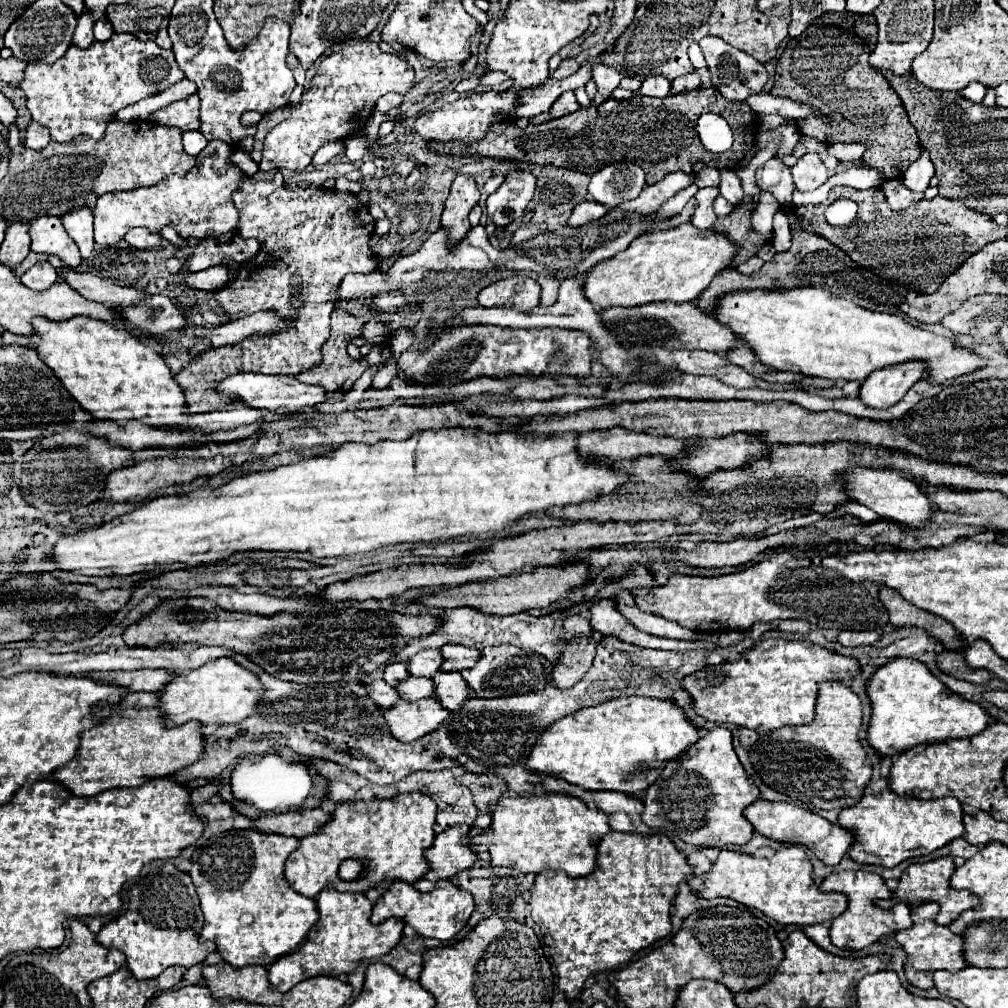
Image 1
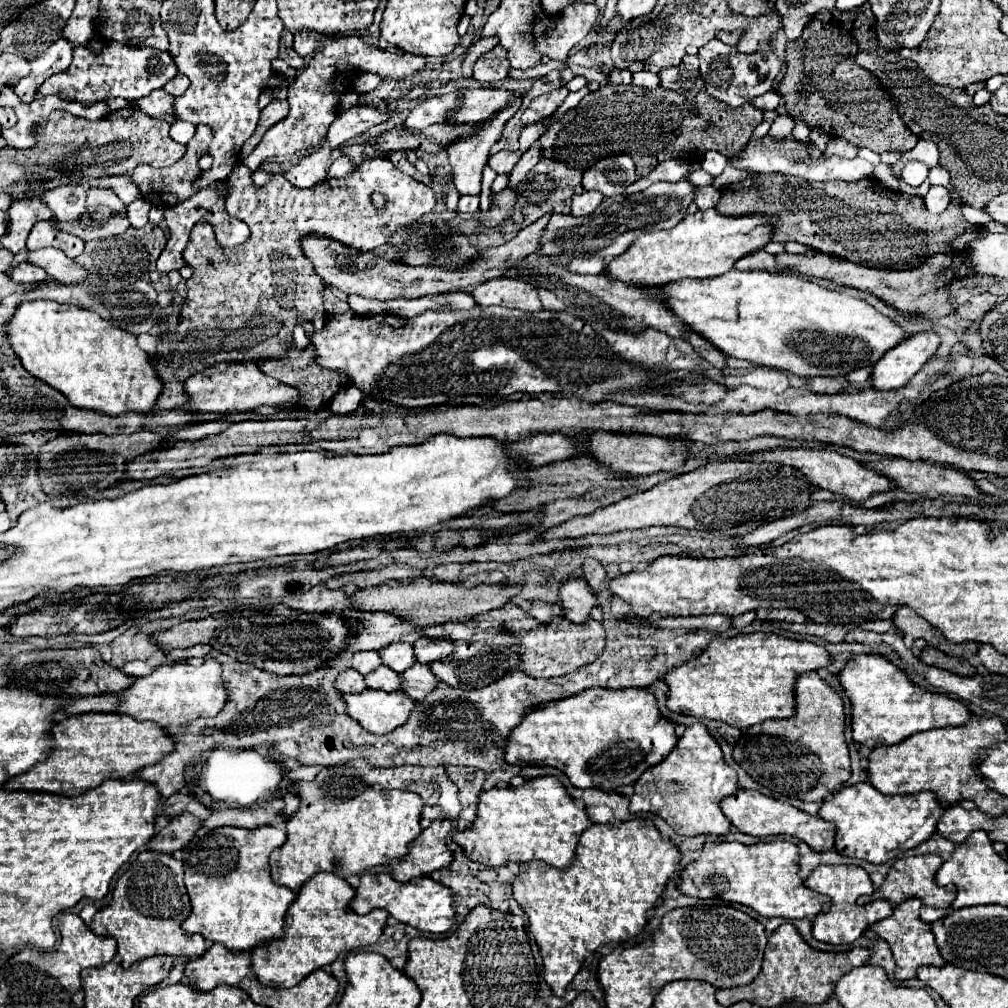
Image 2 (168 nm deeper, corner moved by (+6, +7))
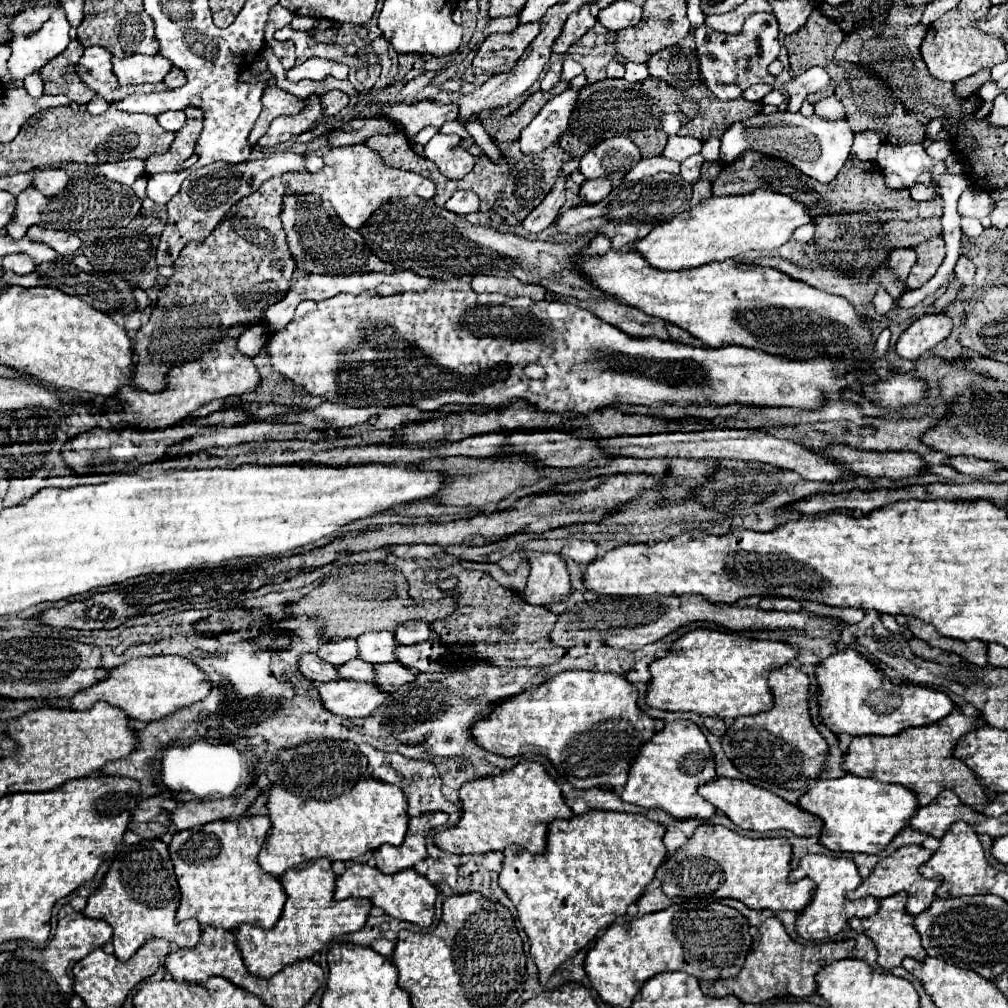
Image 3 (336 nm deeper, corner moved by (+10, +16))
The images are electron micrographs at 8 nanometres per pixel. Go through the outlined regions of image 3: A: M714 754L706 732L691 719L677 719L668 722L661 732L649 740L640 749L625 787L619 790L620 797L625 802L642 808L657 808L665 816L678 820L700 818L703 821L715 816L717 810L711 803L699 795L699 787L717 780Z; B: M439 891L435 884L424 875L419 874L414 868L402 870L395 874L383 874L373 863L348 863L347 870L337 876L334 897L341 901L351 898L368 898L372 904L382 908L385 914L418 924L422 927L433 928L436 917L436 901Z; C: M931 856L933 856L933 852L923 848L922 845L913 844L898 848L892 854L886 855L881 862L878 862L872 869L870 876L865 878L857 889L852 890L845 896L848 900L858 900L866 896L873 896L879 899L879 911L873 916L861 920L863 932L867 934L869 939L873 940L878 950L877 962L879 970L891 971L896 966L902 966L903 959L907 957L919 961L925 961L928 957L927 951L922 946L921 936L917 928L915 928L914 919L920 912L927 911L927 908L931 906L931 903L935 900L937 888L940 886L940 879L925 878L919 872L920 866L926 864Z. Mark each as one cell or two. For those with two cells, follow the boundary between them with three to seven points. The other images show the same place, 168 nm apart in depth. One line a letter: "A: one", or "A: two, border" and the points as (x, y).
A: one
B: one
C: two, border (879, 900), (902, 890), (907, 894), (905, 910), (915, 917)

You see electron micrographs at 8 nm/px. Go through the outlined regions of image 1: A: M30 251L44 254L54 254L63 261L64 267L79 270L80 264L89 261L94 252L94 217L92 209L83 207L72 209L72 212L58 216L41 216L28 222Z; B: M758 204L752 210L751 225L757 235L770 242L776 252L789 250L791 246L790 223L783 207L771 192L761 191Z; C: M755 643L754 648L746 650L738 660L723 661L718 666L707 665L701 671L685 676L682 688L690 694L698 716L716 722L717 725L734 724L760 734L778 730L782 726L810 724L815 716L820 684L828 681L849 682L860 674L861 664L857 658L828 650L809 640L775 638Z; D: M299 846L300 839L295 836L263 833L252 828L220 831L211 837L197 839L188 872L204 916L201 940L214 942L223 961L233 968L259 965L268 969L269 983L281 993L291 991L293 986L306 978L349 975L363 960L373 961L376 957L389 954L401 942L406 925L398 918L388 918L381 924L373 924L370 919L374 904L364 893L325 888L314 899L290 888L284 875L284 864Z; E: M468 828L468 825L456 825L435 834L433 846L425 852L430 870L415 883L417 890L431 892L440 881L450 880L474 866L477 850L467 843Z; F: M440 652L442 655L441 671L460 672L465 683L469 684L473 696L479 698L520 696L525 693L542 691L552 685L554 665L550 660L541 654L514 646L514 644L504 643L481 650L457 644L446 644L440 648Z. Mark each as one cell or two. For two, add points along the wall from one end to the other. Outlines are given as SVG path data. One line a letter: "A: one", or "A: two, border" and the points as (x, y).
A: two, border (60, 217), (64, 230), (79, 250), (82, 262)
B: two, border (780, 208), (772, 215), (770, 242)
C: one
D: two, border (316, 899), (318, 919), (308, 931), (304, 942), (282, 955), (268, 969)
E: one
F: two, border (482, 649), (480, 658), (471, 667), (460, 672)

